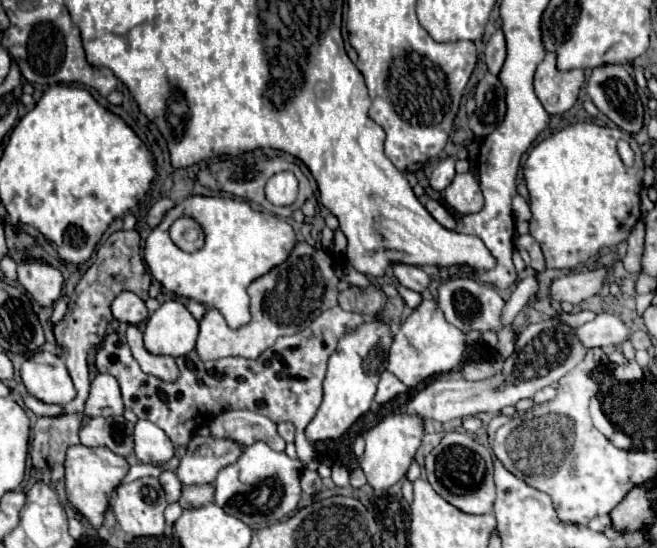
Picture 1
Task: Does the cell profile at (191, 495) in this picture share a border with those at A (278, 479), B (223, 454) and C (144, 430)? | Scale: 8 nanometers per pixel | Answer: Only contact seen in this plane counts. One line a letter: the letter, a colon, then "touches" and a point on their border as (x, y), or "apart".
A: touches (214, 492)
B: touches (197, 484)
C: apart

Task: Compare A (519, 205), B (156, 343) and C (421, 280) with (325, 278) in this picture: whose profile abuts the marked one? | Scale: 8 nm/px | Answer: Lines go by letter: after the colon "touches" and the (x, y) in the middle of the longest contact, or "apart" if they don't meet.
A: apart
B: touches (197, 335)
C: apart

